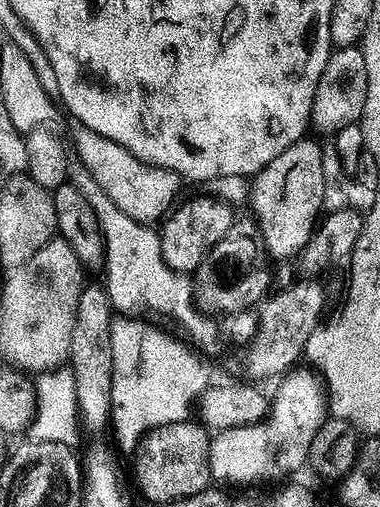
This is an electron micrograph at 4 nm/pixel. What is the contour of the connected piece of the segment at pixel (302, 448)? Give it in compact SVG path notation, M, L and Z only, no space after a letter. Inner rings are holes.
M309 367L294 368L285 373L275 394L269 403L269 413L256 424L246 427L232 427L228 431L217 433L209 443L208 461L212 479L215 483L230 482L234 486L244 486L254 482L274 482L287 479L292 472L304 468L308 459L308 448L314 434L321 428L328 416L327 393L322 379Z

